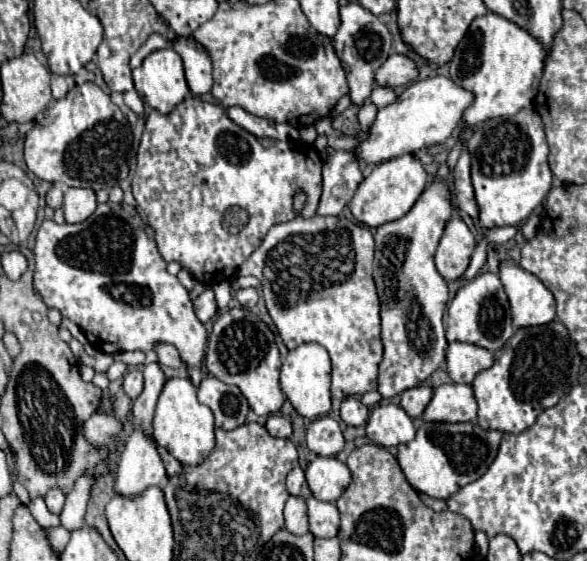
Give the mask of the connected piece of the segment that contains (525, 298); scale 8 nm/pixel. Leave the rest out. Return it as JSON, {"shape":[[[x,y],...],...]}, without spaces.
{"shape":[[[505,259],[499,265],[499,277],[509,297],[513,325],[517,329],[545,325],[555,319],[553,293],[533,273]]]}

